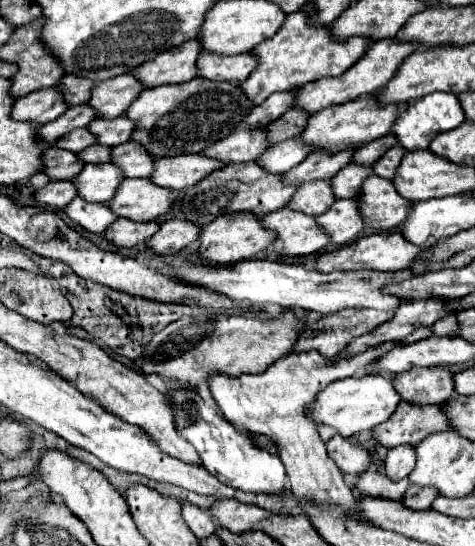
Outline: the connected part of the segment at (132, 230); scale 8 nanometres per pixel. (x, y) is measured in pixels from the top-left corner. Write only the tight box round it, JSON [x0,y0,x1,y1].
[105,218,159,248]

